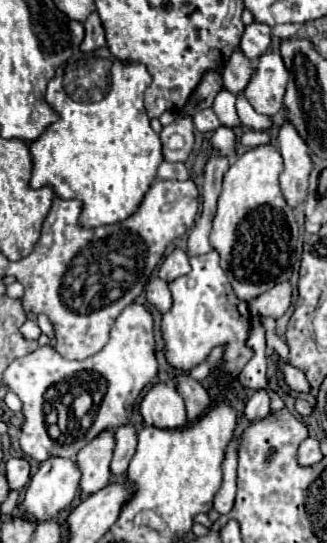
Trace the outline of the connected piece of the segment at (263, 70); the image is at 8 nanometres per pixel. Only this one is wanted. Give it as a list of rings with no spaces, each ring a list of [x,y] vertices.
[[[266,52],[256,64],[256,74],[244,94],[258,114],[274,116],[282,110],[282,98],[288,84],[288,70],[278,52]]]

